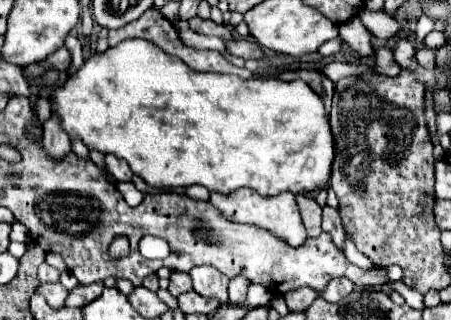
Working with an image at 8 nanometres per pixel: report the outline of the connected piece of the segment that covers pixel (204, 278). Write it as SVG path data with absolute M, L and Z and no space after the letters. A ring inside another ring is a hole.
M197 266L191 272L193 278L193 290L199 292L205 298L215 298L221 304L227 302L227 284L229 278L225 274L219 274L213 266Z

